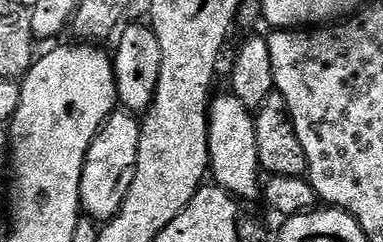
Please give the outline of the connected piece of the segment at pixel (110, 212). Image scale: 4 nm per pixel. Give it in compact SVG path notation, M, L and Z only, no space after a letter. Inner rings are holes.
M123 109L117 110L101 127L86 153L80 186L80 205L87 218L103 225L111 222L122 209L136 180L141 120Z

